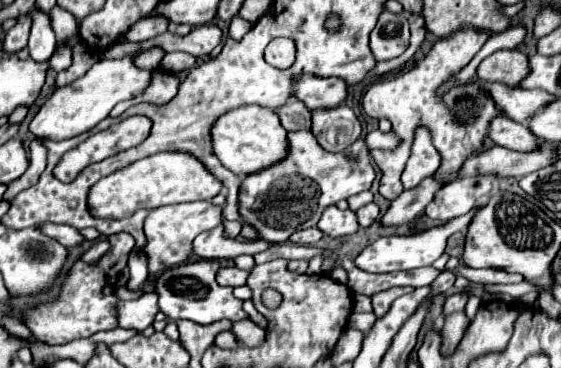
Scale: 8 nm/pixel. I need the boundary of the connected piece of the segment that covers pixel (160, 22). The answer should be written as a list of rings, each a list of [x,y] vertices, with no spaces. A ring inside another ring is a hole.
[[[150,16],[150,18],[144,18],[140,22],[136,22],[130,32],[126,34],[126,40],[130,42],[140,42],[140,40],[148,40],[148,38],[154,38],[158,34],[164,34],[168,32],[168,24],[170,20],[166,16]]]

